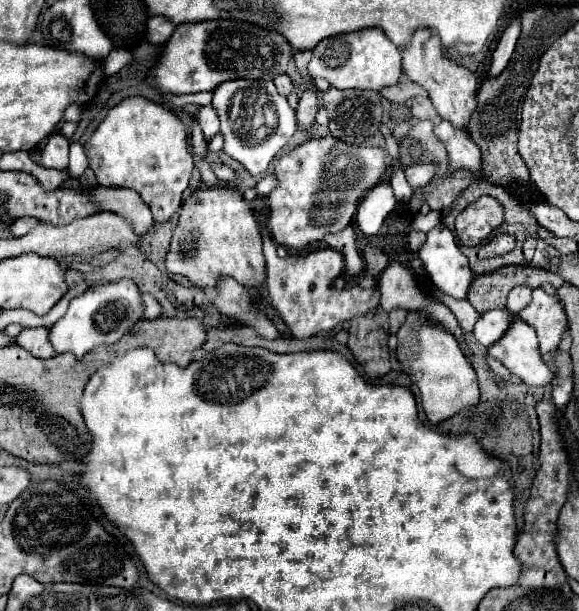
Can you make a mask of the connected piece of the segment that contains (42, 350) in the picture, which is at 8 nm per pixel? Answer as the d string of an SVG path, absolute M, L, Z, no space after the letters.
M35 327L35 329L23 329L17 335L17 345L27 349L31 355L41 357L41 359L51 359L55 357L53 347L49 345L49 331L45 327Z

